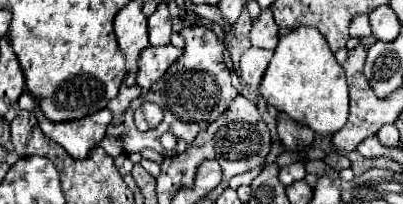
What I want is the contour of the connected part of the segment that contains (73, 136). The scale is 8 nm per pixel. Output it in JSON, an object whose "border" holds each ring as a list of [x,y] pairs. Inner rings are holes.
{"border":[[[37,109],[35,115],[43,135],[65,147],[65,151],[75,159],[89,157],[91,149],[95,149],[101,143],[101,139],[105,137],[105,129],[111,123],[109,109],[97,111],[81,121],[71,121],[65,125],[53,125],[51,121],[45,121],[41,109]]]}

